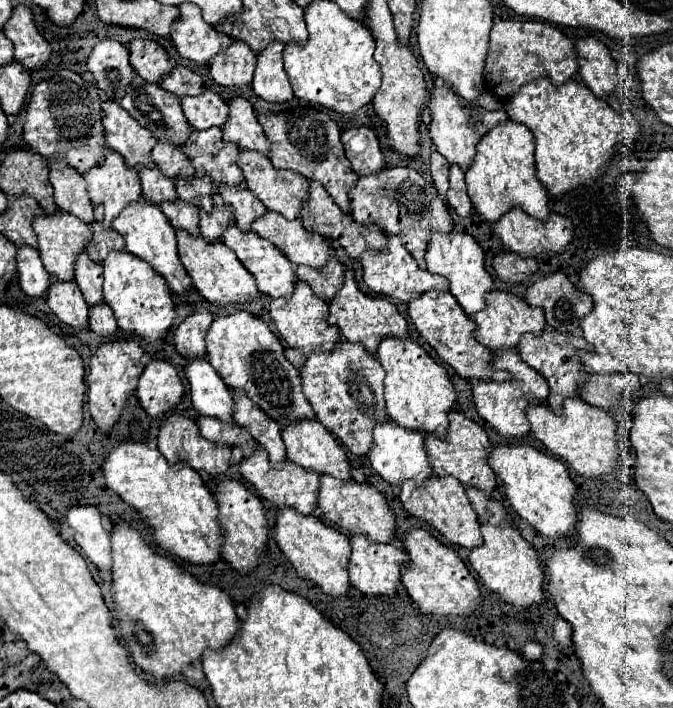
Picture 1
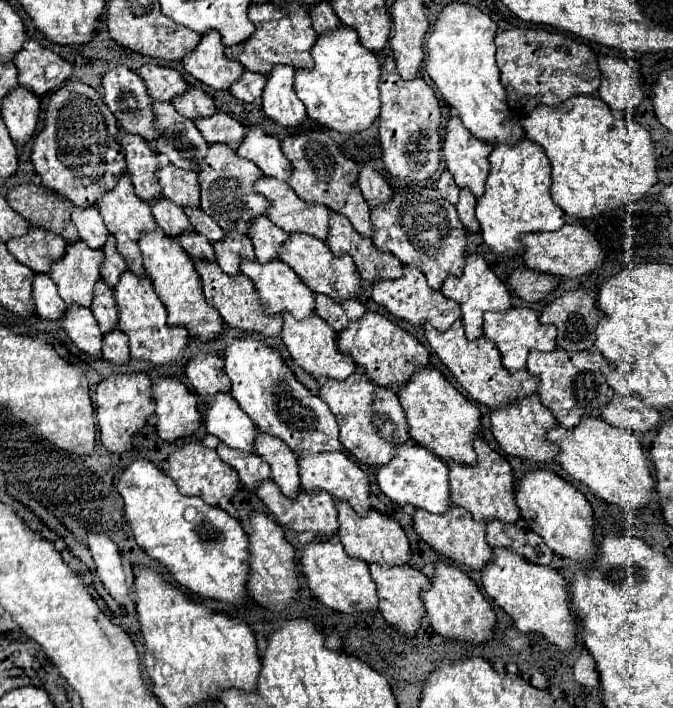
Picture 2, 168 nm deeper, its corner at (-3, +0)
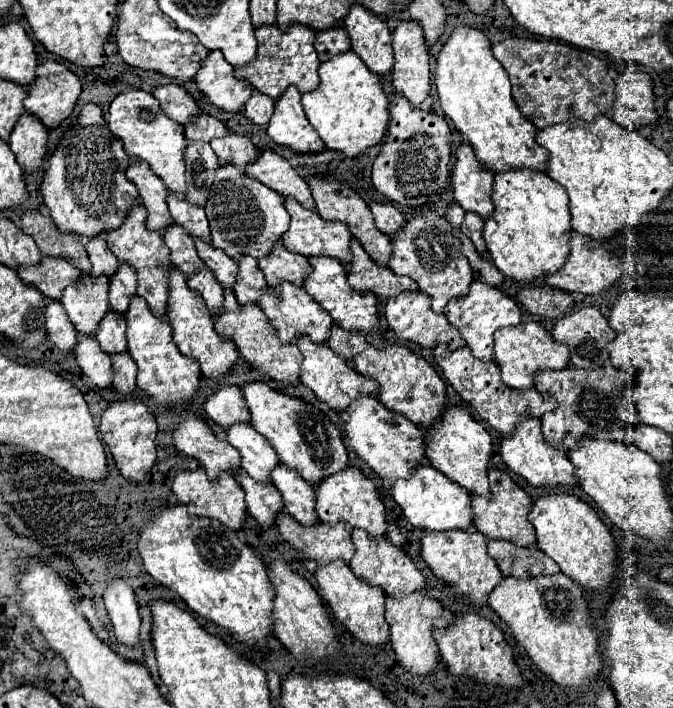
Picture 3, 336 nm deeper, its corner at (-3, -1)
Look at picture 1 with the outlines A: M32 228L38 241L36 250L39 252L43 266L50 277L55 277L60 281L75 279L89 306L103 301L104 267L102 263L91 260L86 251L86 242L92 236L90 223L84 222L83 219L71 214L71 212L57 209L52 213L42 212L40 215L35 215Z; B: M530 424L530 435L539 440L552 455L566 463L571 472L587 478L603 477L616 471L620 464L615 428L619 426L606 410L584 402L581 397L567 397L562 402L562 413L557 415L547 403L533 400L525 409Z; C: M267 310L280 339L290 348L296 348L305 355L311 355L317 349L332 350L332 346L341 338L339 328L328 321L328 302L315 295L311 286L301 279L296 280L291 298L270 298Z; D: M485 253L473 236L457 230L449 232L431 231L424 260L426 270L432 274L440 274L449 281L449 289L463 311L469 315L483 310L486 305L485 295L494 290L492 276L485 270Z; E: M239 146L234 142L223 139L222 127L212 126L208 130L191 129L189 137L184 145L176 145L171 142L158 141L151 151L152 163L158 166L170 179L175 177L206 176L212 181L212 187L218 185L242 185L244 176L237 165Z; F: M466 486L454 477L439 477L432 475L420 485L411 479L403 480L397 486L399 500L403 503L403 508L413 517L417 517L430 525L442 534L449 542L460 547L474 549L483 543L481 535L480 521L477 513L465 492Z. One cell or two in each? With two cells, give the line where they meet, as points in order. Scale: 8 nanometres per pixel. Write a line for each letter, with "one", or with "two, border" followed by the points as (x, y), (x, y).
A: two, border (85, 251), (82, 250), (75, 257), (73, 264), (74, 278)
B: one
C: one
D: one
E: two, border (182, 145), (181, 149), (189, 159), (196, 174)
F: one

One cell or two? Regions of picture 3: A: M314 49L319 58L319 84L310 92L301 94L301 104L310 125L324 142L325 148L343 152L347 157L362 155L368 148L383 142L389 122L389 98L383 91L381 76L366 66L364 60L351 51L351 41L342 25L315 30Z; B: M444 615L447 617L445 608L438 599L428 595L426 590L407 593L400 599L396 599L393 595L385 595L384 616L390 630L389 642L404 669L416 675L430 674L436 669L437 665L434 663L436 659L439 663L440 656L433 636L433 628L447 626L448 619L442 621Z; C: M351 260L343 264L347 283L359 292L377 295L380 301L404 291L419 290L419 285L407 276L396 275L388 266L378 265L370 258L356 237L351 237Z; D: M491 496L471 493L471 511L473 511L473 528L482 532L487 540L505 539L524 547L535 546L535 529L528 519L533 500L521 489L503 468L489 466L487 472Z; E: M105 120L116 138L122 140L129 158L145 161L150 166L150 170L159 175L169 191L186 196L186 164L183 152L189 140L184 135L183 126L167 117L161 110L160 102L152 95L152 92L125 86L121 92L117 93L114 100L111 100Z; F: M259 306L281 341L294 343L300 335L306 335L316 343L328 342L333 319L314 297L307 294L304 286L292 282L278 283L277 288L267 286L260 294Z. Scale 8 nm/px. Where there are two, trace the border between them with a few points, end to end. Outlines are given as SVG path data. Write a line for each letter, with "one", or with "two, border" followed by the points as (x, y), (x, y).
A: two, border (350, 50), (346, 49), (338, 52), (321, 62)
B: one
C: one
D: one
E: one
F: one

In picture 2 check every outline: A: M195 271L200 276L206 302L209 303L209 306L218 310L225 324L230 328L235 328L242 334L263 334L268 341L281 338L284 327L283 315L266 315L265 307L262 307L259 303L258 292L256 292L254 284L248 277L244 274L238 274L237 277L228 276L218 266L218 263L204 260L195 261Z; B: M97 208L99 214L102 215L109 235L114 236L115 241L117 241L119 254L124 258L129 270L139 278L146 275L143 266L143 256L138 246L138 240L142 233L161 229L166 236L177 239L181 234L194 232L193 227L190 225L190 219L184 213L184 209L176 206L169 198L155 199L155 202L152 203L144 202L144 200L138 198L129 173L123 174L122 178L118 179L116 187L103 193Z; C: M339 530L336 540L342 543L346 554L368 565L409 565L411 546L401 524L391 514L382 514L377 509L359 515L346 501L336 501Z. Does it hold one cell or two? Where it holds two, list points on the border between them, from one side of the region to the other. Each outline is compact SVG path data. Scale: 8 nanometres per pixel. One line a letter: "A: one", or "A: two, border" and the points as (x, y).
A: one
B: two, border (151, 203), (150, 210), (159, 228)
C: one

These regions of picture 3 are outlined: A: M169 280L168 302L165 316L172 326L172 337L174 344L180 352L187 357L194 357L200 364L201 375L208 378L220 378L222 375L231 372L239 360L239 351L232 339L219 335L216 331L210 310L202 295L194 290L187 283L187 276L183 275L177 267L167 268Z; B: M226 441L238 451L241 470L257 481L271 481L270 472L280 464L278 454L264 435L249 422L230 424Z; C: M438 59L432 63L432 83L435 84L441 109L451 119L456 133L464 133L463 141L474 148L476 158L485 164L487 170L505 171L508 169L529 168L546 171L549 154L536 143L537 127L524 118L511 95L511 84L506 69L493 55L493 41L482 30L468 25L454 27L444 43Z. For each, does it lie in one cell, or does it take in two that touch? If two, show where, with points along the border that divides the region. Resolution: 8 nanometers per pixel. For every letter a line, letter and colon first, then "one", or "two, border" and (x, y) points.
A: one
B: one
C: one

